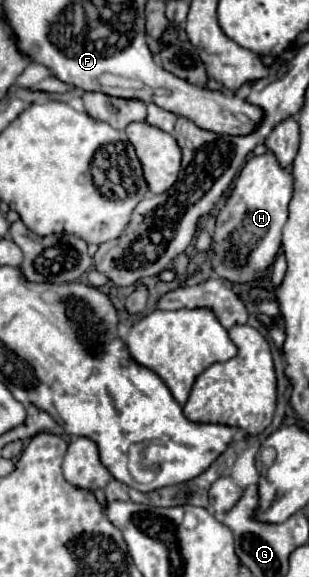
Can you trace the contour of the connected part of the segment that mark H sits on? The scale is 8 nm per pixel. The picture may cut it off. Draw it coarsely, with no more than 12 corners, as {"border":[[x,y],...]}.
{"border":[[251,156],[217,216],[217,276],[251,284],[281,246],[293,176]]}

